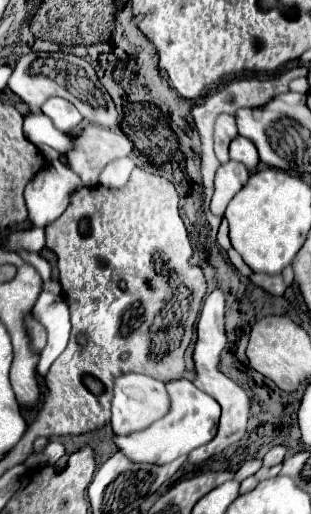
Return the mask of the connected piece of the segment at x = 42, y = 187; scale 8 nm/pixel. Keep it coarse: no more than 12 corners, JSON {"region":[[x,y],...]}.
{"region":[[50,160],[26,186],[28,220],[46,228],[82,188],[80,176]]}

